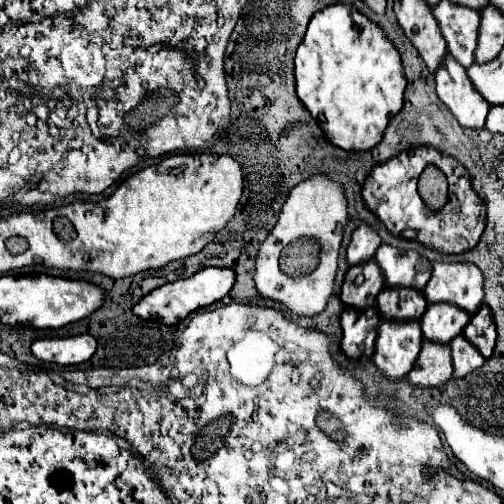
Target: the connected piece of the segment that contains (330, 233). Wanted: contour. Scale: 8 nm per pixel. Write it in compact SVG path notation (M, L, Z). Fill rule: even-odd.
M313 176L297 184L277 218L277 224L269 236L261 242L259 254L255 258L255 288L263 298L283 304L297 316L317 316L325 310L327 300L333 292L333 280L337 274L339 246L343 240L343 228L347 224L347 200L343 188L337 182L327 180L325 176ZM291 242L307 242L307 252L303 252L303 266L299 266L299 276L285 276L279 266L279 256L283 248Z

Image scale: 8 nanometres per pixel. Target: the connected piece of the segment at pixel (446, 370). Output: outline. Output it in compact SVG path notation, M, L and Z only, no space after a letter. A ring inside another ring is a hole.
M423 344L417 364L409 372L407 380L413 386L423 388L435 388L445 384L451 378L453 366L451 366L451 352L449 346L443 344Z

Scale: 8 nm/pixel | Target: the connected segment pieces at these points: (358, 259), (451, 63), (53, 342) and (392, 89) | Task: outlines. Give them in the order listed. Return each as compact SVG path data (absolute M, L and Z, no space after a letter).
M361 222L359 228L353 232L351 242L347 246L347 254L345 254L347 264L355 266L355 264L369 262L375 256L379 246L381 246L381 238L367 224Z
M447 56L435 80L441 102L453 112L463 128L479 130L485 126L489 102L485 102L473 84L469 84L469 78L465 76L465 68L461 68L461 64Z
M79 334L69 338L43 338L35 340L31 352L37 360L55 362L61 366L83 364L95 354L97 342L91 334Z
M347 4L329 6L313 16L305 32L305 38L297 48L295 80L297 98L317 120L325 138L345 152L371 150L383 140L389 120L403 106L403 90L407 86L401 70L401 58L395 52L395 46L387 40L379 26L375 26L371 20L367 20L353 6Z

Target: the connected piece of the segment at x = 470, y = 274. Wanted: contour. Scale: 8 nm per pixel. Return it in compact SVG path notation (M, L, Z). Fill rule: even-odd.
M437 262L423 294L429 304L453 304L473 316L483 304L483 274L473 264Z

